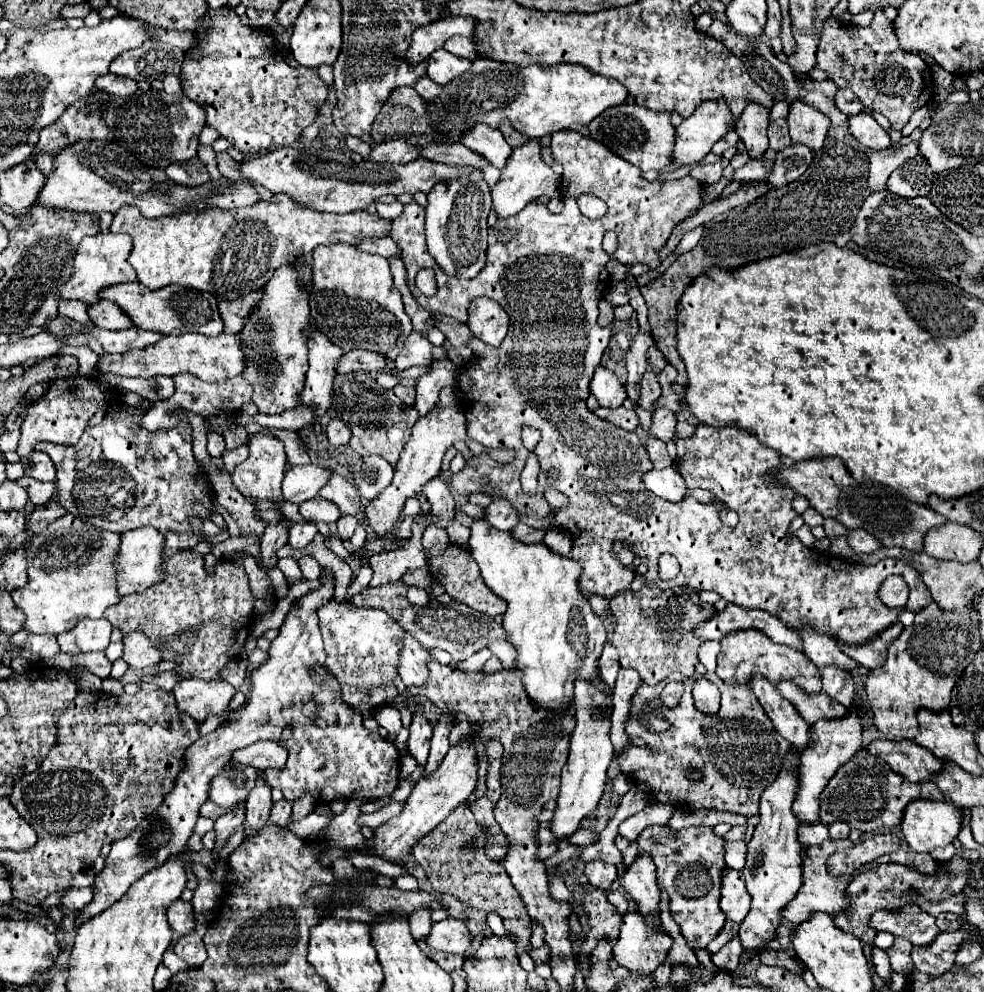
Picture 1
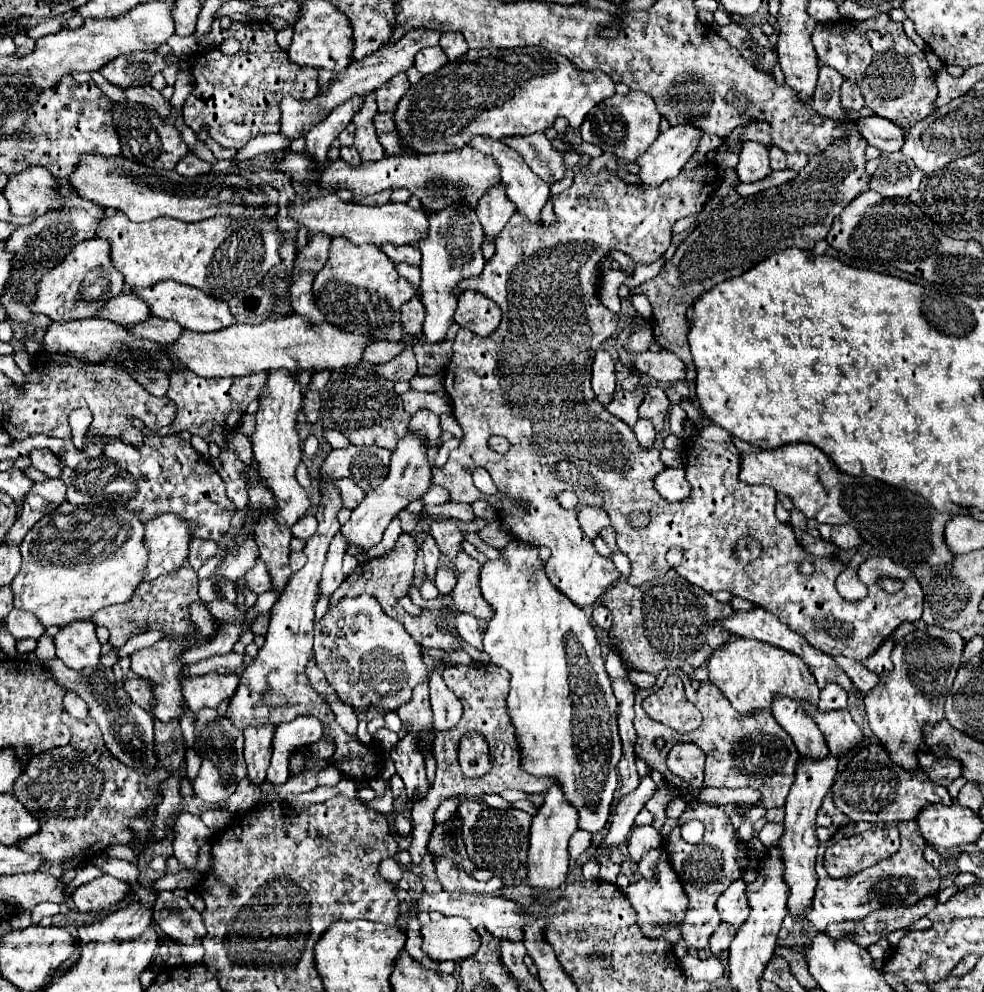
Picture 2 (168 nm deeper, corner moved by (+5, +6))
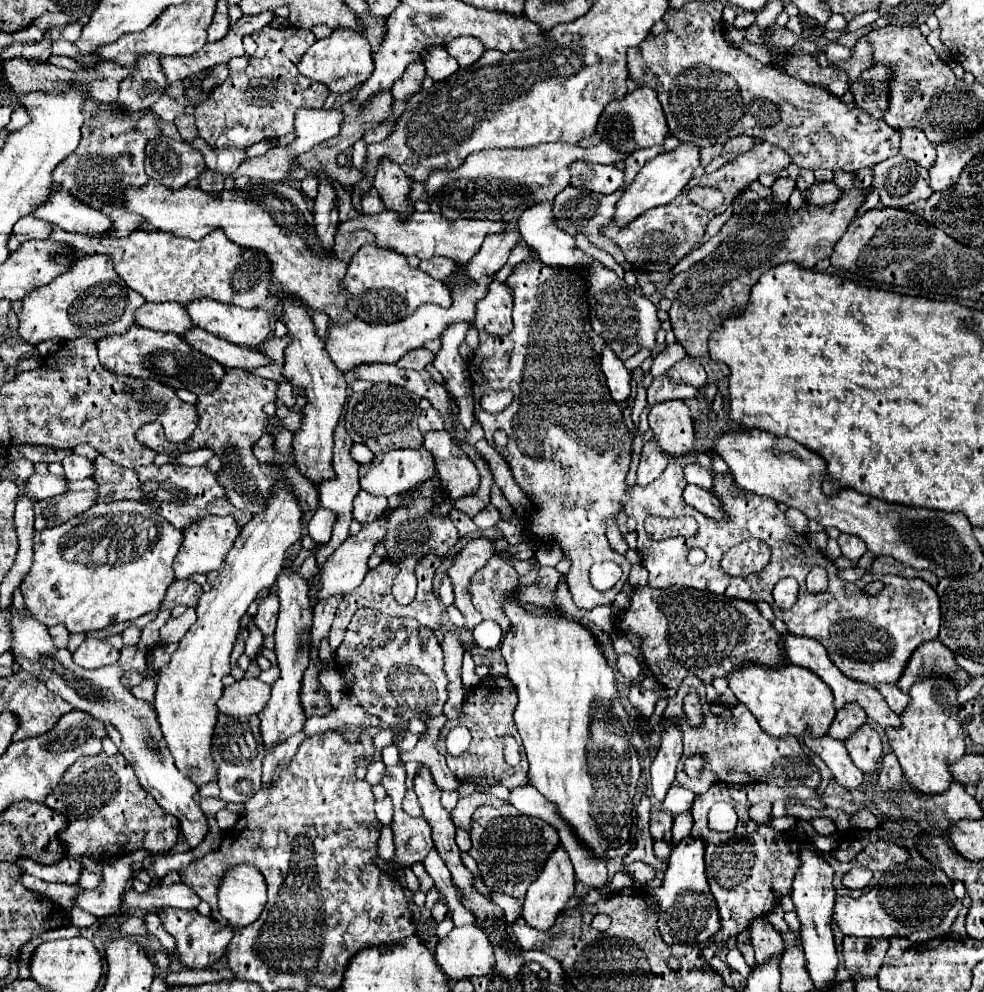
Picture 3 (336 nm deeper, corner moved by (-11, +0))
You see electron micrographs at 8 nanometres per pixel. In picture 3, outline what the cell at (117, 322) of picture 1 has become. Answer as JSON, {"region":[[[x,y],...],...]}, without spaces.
{"region":[[[144,303],[136,311],[136,325],[154,331],[184,335],[186,331],[192,329],[194,323],[186,307],[180,303]]]}

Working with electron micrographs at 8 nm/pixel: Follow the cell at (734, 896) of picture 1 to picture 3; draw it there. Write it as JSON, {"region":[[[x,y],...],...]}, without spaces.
{"region":[[[758,917],[750,923],[750,935],[756,951],[756,963],[764,963],[764,959],[770,959],[770,955],[776,955],[776,959],[784,955],[784,941],[780,933],[766,921],[766,917]]]}

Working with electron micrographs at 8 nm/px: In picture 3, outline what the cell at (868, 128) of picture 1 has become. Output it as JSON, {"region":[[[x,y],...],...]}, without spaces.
{"region":[[[900,129],[902,133],[902,155],[906,159],[916,161],[924,169],[930,169],[936,159],[936,145],[930,143],[924,131],[918,129]]]}

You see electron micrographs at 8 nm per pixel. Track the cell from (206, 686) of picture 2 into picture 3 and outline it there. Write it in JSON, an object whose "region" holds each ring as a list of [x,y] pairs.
{"region":[[[244,677],[242,681],[236,681],[232,687],[226,687],[220,701],[218,709],[224,715],[232,717],[248,717],[248,715],[258,715],[270,699],[270,685],[262,683],[260,679],[248,679]]]}

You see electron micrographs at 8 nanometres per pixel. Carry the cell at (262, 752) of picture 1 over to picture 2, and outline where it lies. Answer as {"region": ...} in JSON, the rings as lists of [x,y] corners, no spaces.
{"region":[[[298,717],[290,723],[278,725],[272,737],[272,761],[270,783],[282,785],[288,781],[288,759],[300,745],[318,743],[322,737],[322,725],[314,717]]]}

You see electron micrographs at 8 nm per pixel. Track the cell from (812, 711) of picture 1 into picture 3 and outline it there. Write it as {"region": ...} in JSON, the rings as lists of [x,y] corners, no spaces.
{"region":[[[862,725],[848,741],[846,741],[846,749],[850,753],[852,763],[864,771],[864,773],[872,773],[878,767],[878,759],[882,757],[882,741],[880,735],[874,731],[872,725]]]}

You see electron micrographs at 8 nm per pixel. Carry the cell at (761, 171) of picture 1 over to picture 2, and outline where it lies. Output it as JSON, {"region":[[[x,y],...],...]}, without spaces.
{"region":[[[776,145],[770,147],[770,165],[772,165],[772,171],[786,169],[786,153],[782,149],[776,149]]]}

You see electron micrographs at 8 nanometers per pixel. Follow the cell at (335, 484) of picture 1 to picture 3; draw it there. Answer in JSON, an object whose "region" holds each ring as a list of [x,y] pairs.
{"region":[[[360,491],[354,499],[352,513],[358,523],[372,523],[372,521],[380,519],[386,513],[386,509],[388,509],[388,499]]]}

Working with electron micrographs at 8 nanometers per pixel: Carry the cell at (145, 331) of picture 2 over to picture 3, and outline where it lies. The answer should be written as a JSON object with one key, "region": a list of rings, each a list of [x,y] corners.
{"region":[[[192,327],[184,339],[200,353],[216,359],[226,369],[256,369],[268,365],[270,359],[258,347],[240,347],[222,337],[216,337],[200,327]]]}

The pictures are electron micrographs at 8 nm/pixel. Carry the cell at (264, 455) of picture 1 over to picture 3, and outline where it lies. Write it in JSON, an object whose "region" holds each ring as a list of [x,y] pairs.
{"region":[[[290,559],[286,561],[284,571],[280,573],[276,585],[278,585],[280,613],[278,613],[278,627],[274,633],[274,639],[276,639],[274,651],[278,655],[280,679],[272,685],[272,697],[266,709],[258,715],[262,721],[260,731],[262,731],[266,749],[270,749],[278,741],[288,739],[290,735],[298,733],[304,727],[306,715],[300,703],[300,687],[302,687],[304,671],[308,669],[308,633],[312,625],[312,603],[308,599],[308,583],[298,573],[290,573]]]}

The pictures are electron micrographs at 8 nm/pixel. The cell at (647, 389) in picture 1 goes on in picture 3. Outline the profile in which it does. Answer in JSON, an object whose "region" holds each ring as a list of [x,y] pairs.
{"region":[[[662,401],[654,405],[648,423],[664,453],[684,457],[694,451],[694,421],[684,401]]]}

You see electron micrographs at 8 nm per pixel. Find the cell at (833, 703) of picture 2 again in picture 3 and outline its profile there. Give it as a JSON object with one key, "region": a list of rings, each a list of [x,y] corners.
{"region":[[[852,703],[836,713],[836,719],[834,719],[828,735],[834,739],[840,739],[840,741],[846,741],[848,735],[852,735],[852,731],[856,731],[856,727],[862,727],[864,723],[866,723],[864,709],[856,703]]]}

